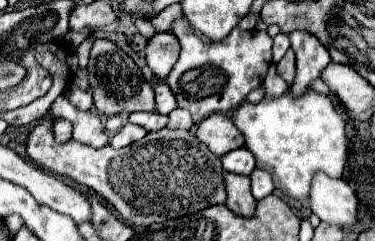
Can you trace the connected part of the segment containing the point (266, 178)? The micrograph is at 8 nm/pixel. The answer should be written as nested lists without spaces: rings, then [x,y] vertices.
[[[255,169],[251,173],[251,191],[253,191],[253,197],[257,201],[263,199],[263,197],[267,197],[267,195],[271,195],[273,189],[275,189],[275,185],[273,185],[273,179],[271,179],[271,175],[267,171]]]

